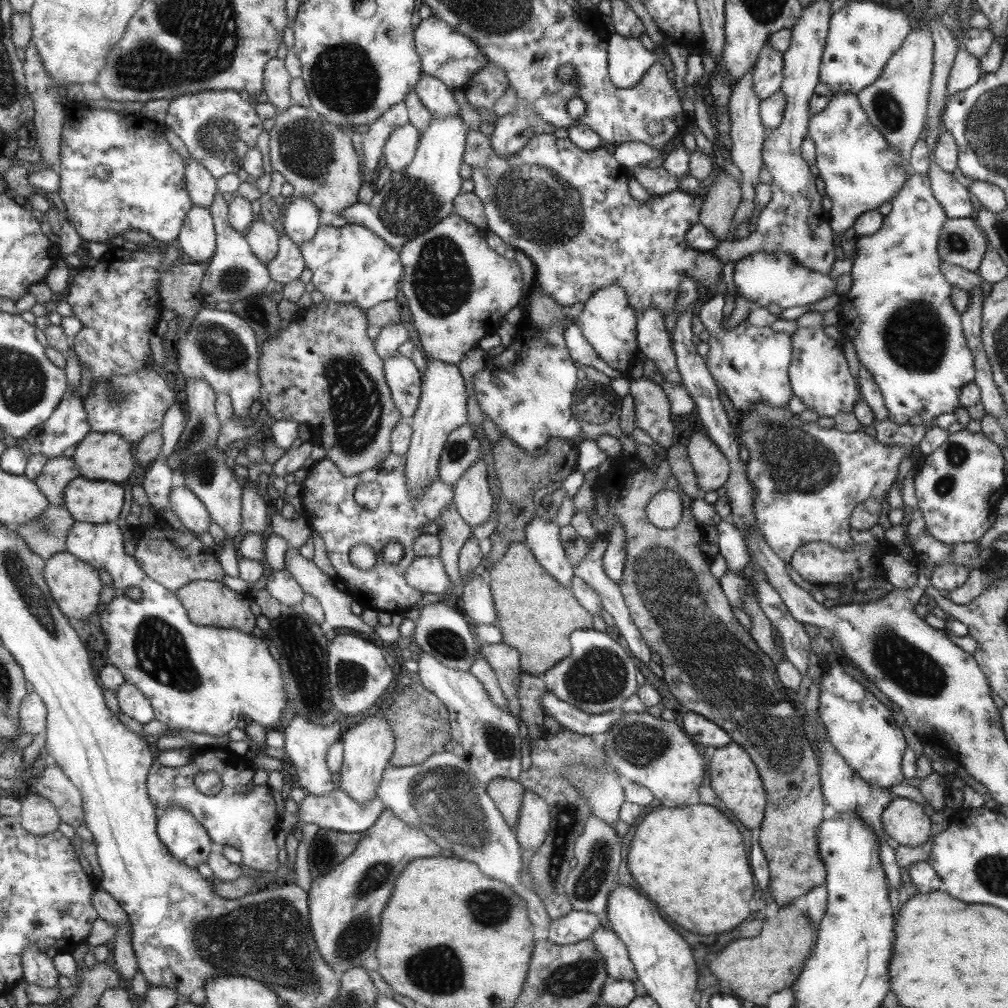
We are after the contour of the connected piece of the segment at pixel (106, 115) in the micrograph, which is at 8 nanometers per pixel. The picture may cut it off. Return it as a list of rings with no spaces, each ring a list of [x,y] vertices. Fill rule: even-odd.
[[[96,103],[94,110],[86,110],[86,108],[69,107],[68,114],[72,122],[66,124],[63,136],[63,167],[61,174],[63,176],[63,183],[58,190],[61,199],[66,205],[67,213],[69,214],[68,220],[71,221],[81,239],[88,242],[106,243],[112,238],[123,236],[128,230],[140,230],[146,232],[156,242],[171,244],[174,240],[179,239],[183,224],[187,220],[187,214],[192,210],[191,195],[187,191],[186,184],[186,165],[182,156],[176,150],[172,150],[172,146],[165,140],[165,128],[158,126],[152,121],[144,122],[143,117],[130,116],[124,117],[114,110],[96,110]]]

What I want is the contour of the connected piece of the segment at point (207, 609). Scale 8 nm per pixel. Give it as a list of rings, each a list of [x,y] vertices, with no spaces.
[[[198,580],[190,582],[177,591],[177,597],[182,601],[183,608],[190,615],[190,620],[196,625],[218,628],[232,628],[242,633],[252,633],[256,626],[256,616],[250,610],[250,600],[245,594],[230,590],[222,581]]]

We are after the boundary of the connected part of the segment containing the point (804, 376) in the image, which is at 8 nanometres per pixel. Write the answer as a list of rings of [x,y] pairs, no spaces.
[[[798,327],[792,337],[792,362],[790,382],[794,394],[804,402],[806,410],[812,410],[820,417],[837,417],[838,412],[852,414],[858,400],[858,384],[852,378],[844,352],[838,348],[836,339],[825,335],[824,329]]]

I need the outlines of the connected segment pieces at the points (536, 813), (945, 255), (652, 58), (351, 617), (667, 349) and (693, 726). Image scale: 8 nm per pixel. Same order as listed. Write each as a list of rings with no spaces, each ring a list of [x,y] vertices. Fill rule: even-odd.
[[[526,790],[518,825],[514,826],[514,829],[520,848],[524,851],[537,851],[543,846],[551,830],[551,811],[548,802],[538,793]]]
[[[947,219],[939,237],[940,259],[977,272],[990,244],[986,234],[974,219]]]
[[[614,33],[607,47],[611,63],[611,80],[620,88],[632,88],[646,71],[657,62],[656,54],[647,50],[640,39],[626,38]]]
[[[298,548],[288,549],[285,556],[286,565],[284,569],[290,571],[291,576],[296,580],[305,594],[314,596],[315,599],[320,602],[324,617],[326,617],[326,622],[328,622],[332,628],[346,628],[346,630],[361,632],[364,635],[371,635],[375,631],[375,629],[363,622],[361,616],[356,616],[352,613],[351,604],[353,599],[338,583],[330,580],[314,561],[303,557]]]
[[[648,308],[640,313],[639,318],[639,347],[646,359],[654,360],[656,372],[664,377],[662,382],[672,386],[681,385],[676,355],[666,329],[664,317],[656,308]]]
[[[689,711],[683,716],[682,725],[692,740],[704,746],[714,746],[716,749],[733,742],[730,735],[716,724],[698,713]]]

